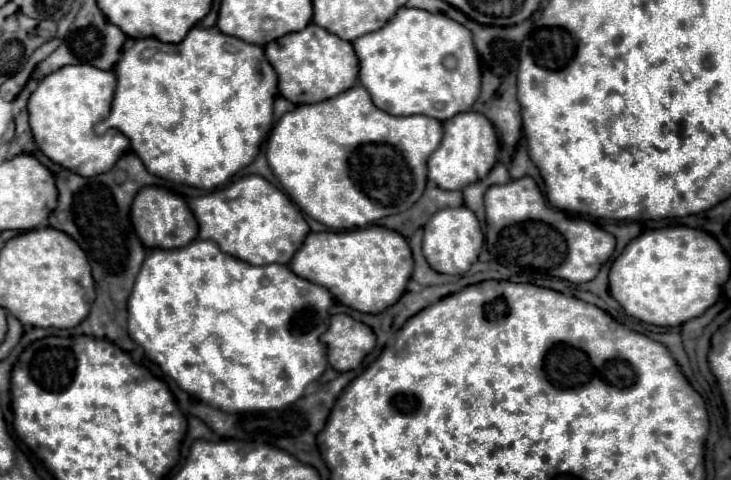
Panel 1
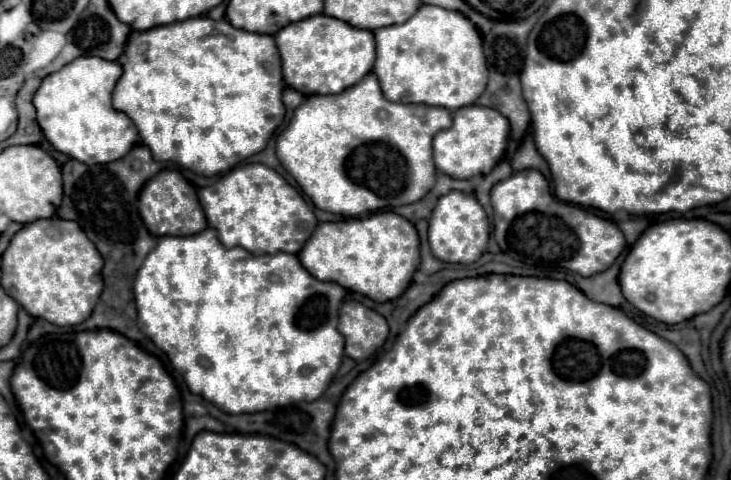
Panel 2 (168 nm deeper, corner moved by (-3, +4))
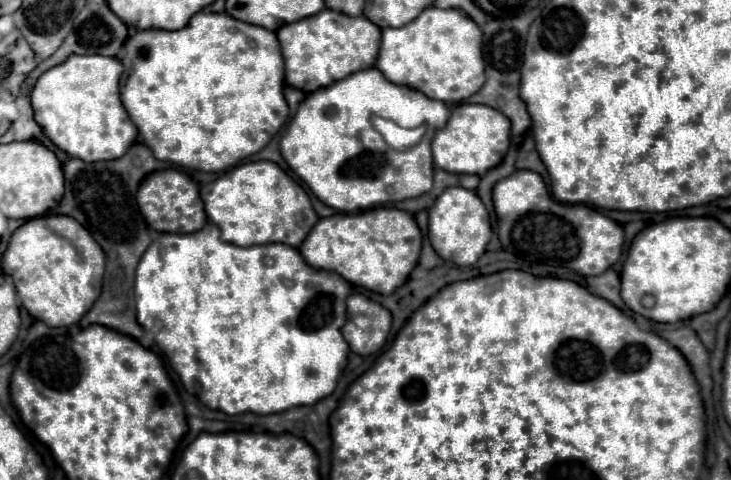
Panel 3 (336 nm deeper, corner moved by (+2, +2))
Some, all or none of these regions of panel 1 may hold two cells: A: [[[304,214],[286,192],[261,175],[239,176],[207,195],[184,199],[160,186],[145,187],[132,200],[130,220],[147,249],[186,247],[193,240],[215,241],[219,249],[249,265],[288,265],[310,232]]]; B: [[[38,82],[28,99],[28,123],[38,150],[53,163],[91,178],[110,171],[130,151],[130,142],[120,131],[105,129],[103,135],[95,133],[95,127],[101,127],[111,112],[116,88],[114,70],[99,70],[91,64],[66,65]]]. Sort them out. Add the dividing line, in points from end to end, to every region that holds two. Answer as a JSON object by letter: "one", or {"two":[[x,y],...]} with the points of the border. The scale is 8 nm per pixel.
{"A":{"two":[[187,199],[188,209],[194,216],[197,224],[197,238]]},"B":"one"}

